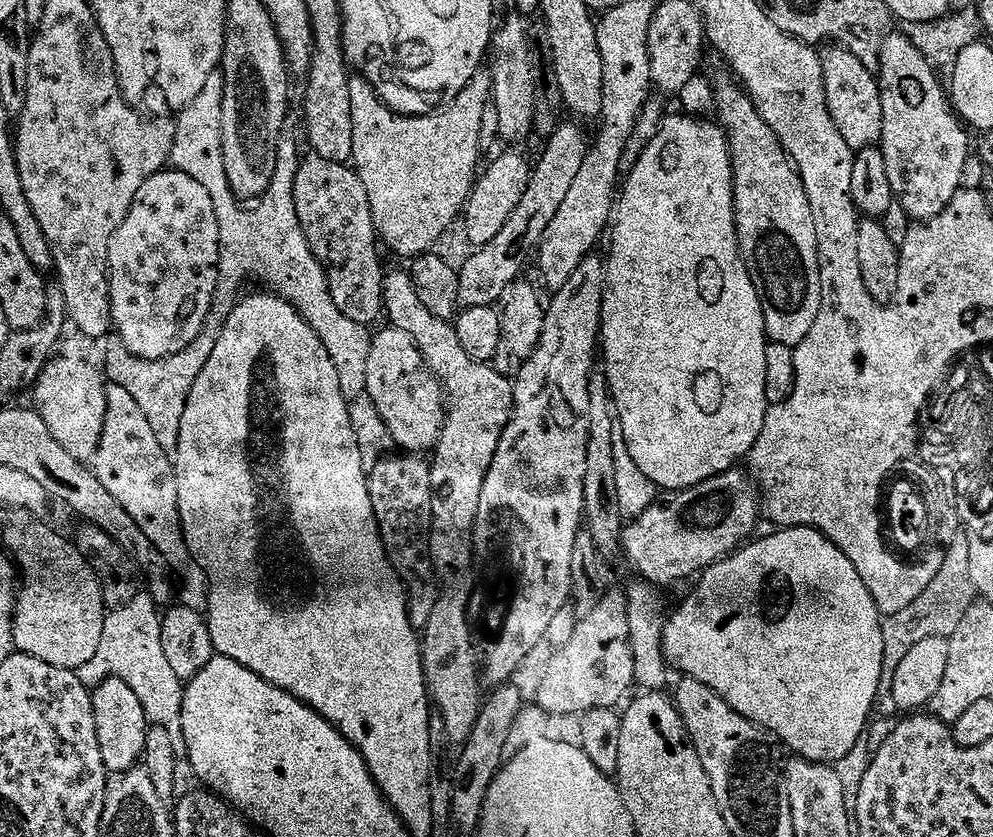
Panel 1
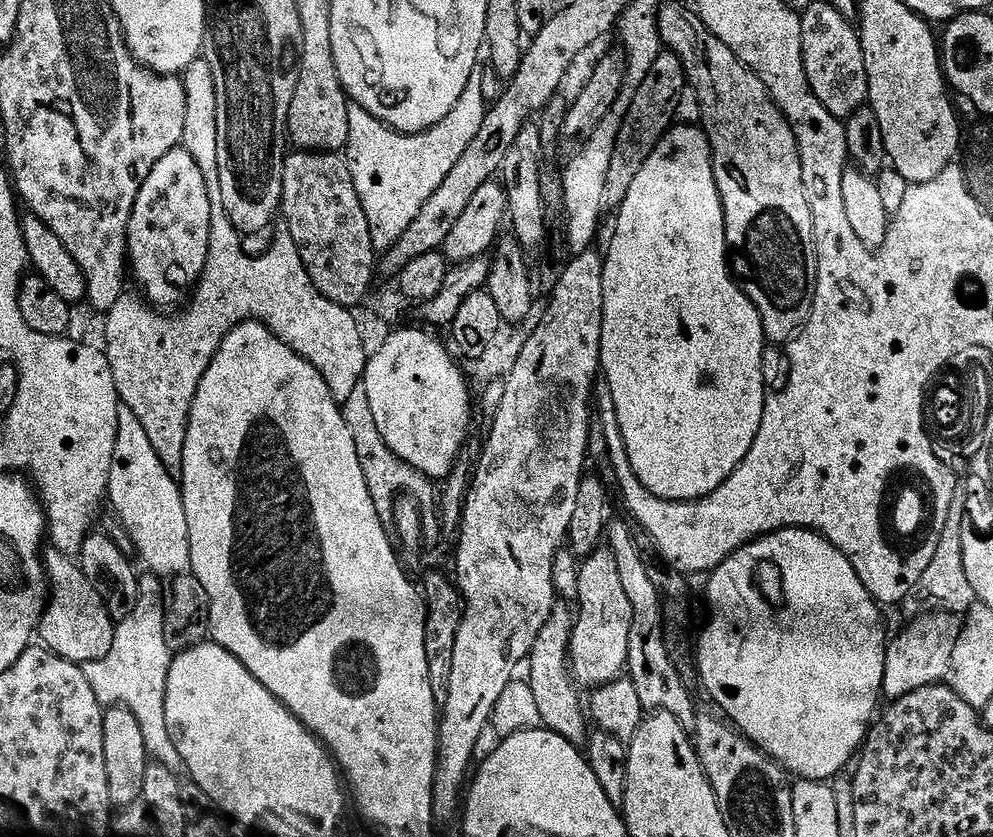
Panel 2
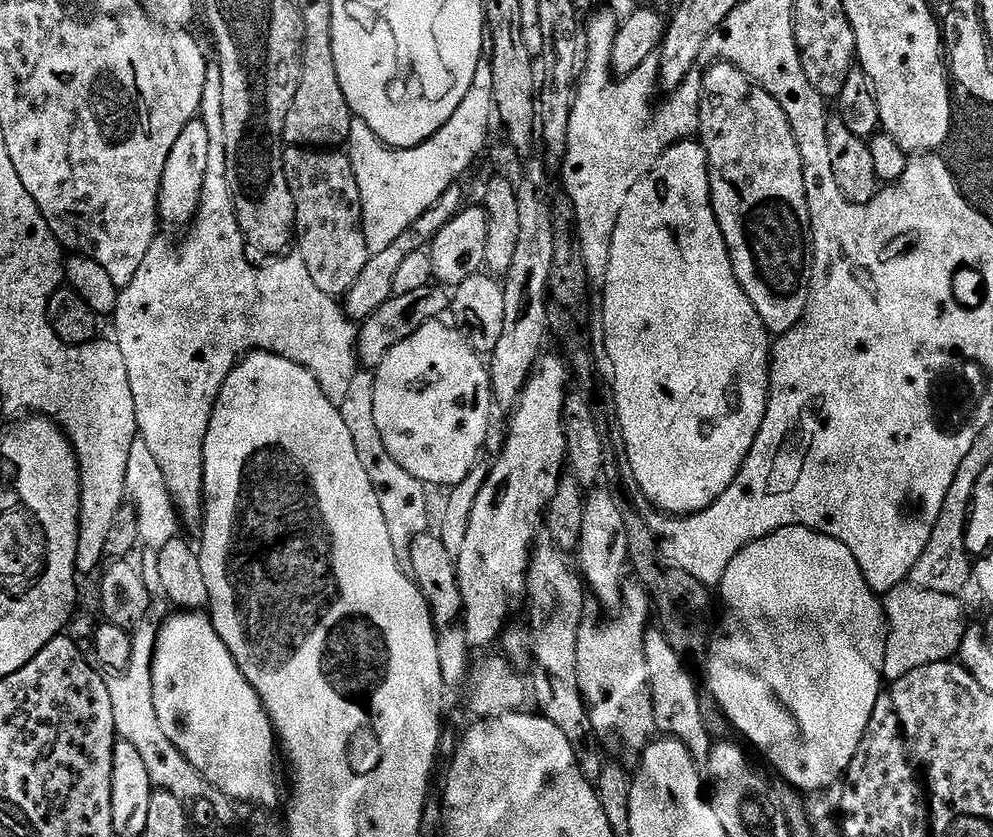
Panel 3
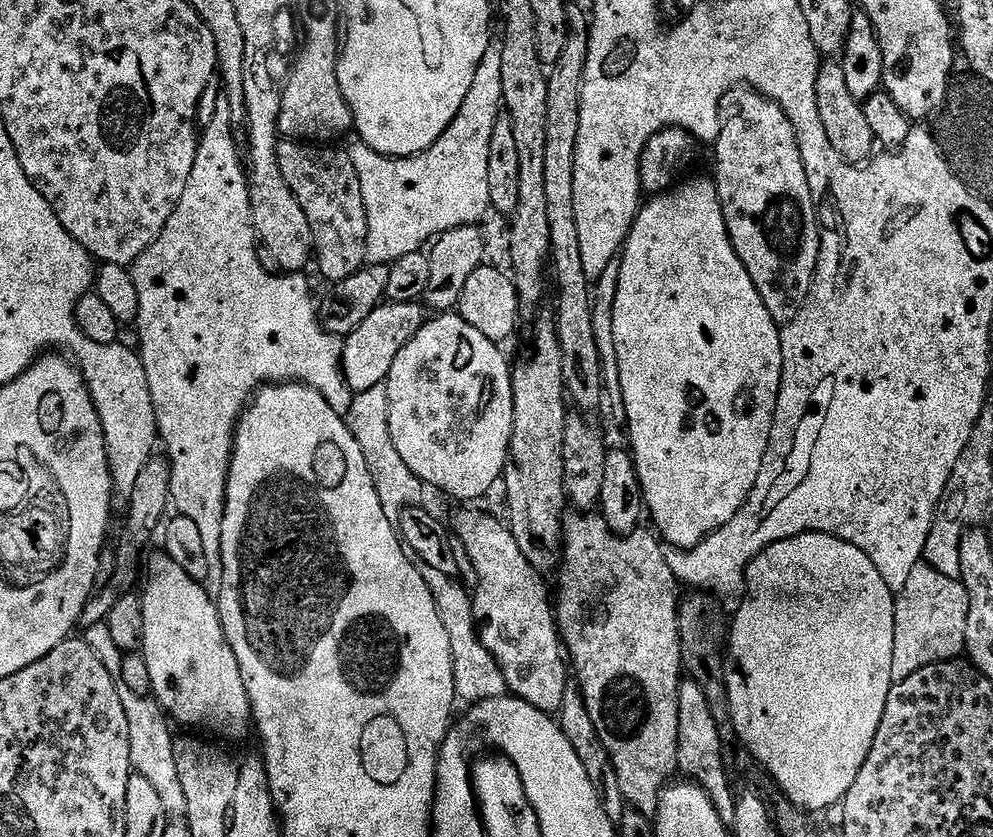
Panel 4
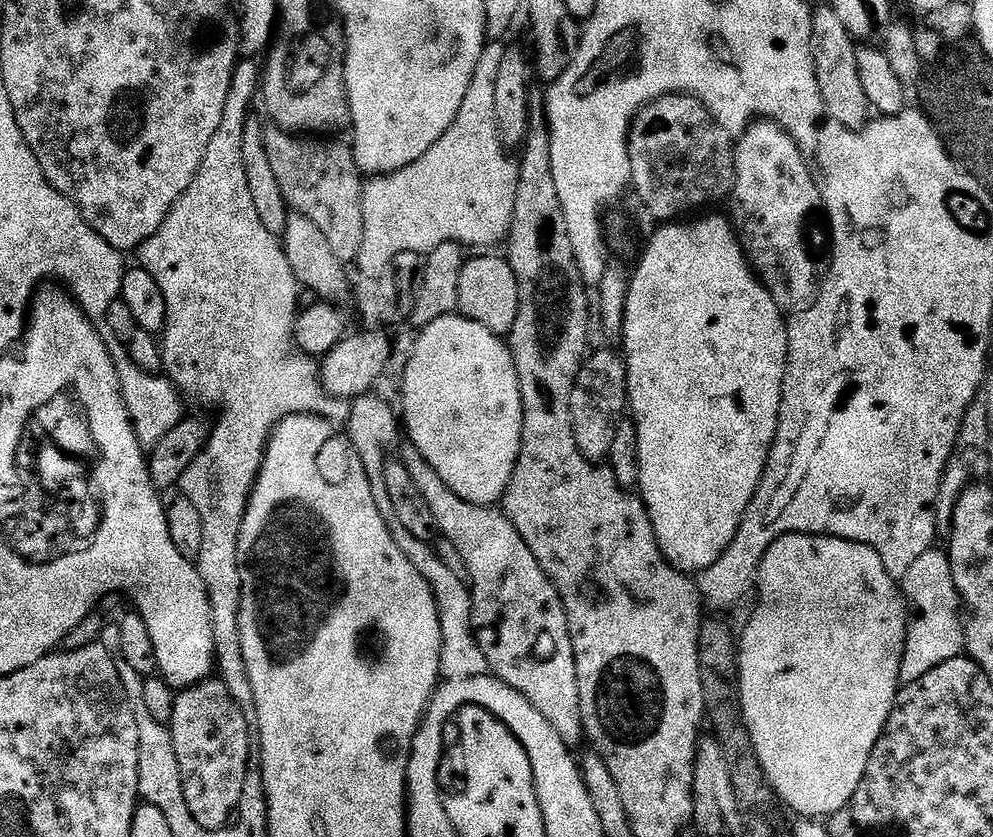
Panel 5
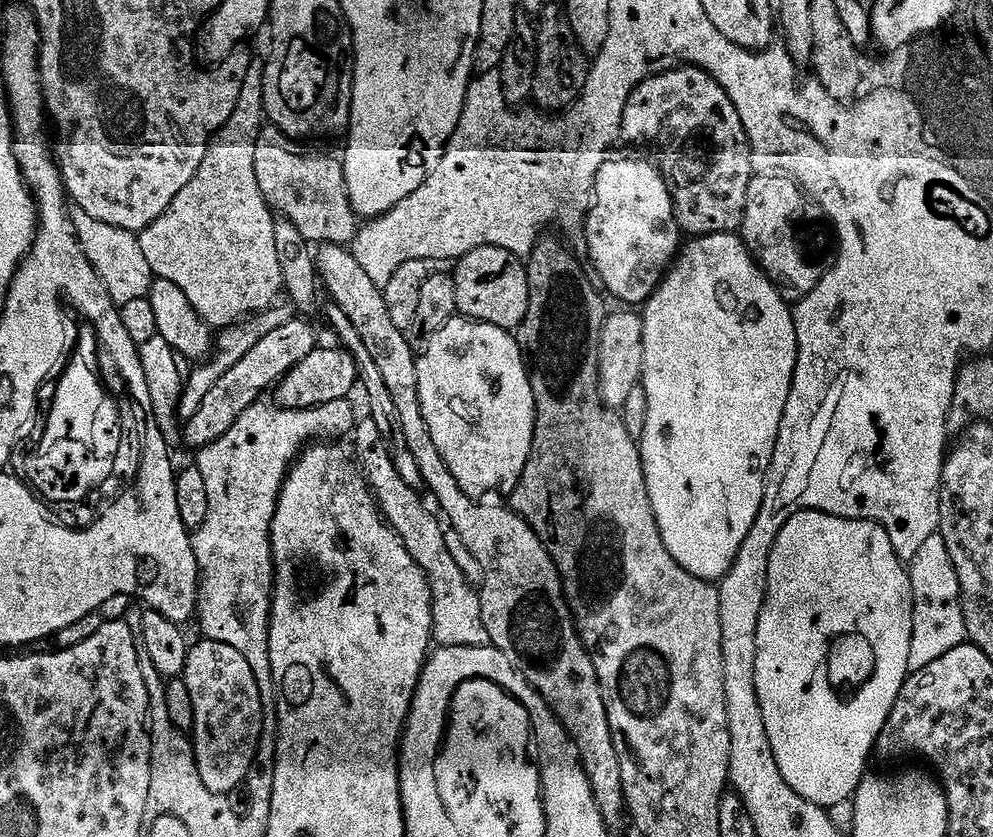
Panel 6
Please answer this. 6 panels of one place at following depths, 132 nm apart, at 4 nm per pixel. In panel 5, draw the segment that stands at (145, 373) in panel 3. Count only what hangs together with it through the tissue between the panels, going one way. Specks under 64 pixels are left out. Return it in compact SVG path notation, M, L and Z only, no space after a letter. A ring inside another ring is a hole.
M241 59L237 63L234 74L232 75L232 86L228 101L226 102L226 110L224 117L220 123L220 129L215 132L214 137L210 140L207 147L206 154L204 155L202 166L199 168L198 174L195 176L194 182L185 190L183 195L180 196L178 202L173 206L170 214L164 220L162 226L152 235L144 244L141 244L137 254L140 258L139 265L146 269L151 277L154 278L156 285L162 290L164 296L162 304L166 306L166 332L164 334L164 342L162 338L161 361L163 369L168 378L177 387L177 389L194 398L196 401L206 406L220 406L222 405L222 412L224 417L217 422L216 428L211 429L208 437L207 444L204 445L204 451L201 452L199 458L186 470L186 474L180 479L178 488L181 492L183 499L194 502L194 506L198 506L198 514L202 514L202 534L204 541L202 542L202 550L198 557L198 567L200 569L200 577L208 591L210 598L210 606L212 607L212 625L214 626L214 642L216 643L216 663L218 665L219 675L222 677L223 682L230 689L231 694L235 697L240 708L245 710L252 710L256 707L254 700L254 686L250 686L250 678L247 674L246 662L243 658L242 642L240 641L240 531L243 528L244 515L248 510L248 499L252 497L252 488L256 485L256 479L260 476L260 468L264 465L264 451L268 448L268 442L273 432L276 430L276 425L280 421L285 420L287 416L299 416L301 414L315 414L325 418L341 418L349 415L349 405L343 400L337 400L336 397L328 395L324 389L324 383L320 381L320 364L317 363L313 357L306 355L299 348L296 347L295 329L296 317L300 310L298 306L298 298L301 287L297 282L297 278L292 271L288 270L280 259L279 237L273 235L272 232L266 230L265 224L262 222L258 215L258 210L255 209L254 198L251 197L250 186L246 177L245 158L242 156L242 142L245 134L245 126L250 119L248 107L252 104L252 99L257 99L258 85L262 80L261 65L256 65L255 59Z

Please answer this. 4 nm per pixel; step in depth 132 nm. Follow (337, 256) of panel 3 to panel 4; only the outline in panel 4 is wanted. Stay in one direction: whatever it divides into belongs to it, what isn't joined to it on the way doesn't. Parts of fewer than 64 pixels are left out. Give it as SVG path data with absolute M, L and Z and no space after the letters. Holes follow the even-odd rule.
M281 139L276 145L278 154L278 170L282 170L282 178L286 178L286 186L298 198L298 206L306 214L306 222L310 222L314 264L320 267L322 275L332 284L341 284L366 264L366 238L368 223L366 222L366 202L362 202L362 182L358 182L358 170L354 170L354 162L350 162L347 151L340 152L336 146L313 146L295 140Z

